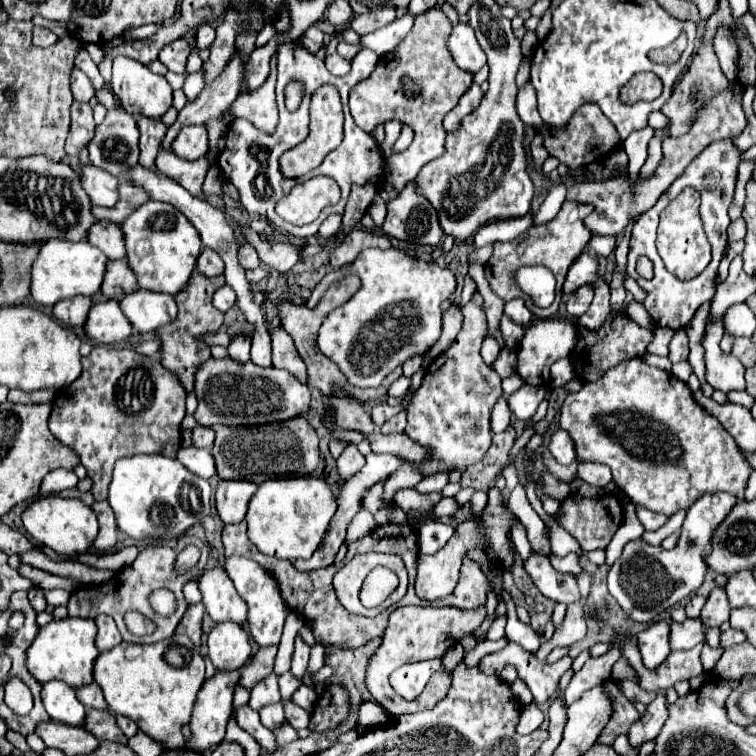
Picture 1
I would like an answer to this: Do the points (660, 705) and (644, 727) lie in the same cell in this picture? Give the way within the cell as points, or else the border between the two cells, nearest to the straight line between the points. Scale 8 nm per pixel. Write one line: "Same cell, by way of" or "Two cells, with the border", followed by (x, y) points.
Same cell, by way of (655, 718)

